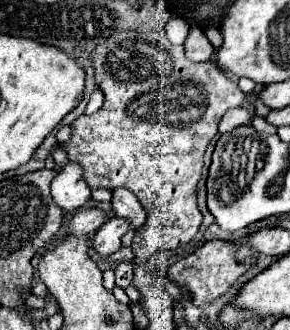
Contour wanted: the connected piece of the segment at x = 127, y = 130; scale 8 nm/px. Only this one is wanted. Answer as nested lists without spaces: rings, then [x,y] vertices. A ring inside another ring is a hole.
[[[118,31],[114,33],[112,37],[108,37],[104,43],[100,43],[96,47],[96,51],[92,53],[92,61],[94,61],[94,69],[96,69],[96,83],[98,87],[104,91],[104,105],[100,107],[100,111],[96,111],[94,115],[86,115],[86,117],[78,117],[74,123],[72,123],[72,137],[66,141],[66,145],[62,145],[62,149],[66,147],[66,153],[68,153],[68,159],[72,163],[78,163],[82,167],[82,177],[86,179],[88,187],[90,189],[116,189],[116,187],[126,187],[130,189],[140,205],[144,207],[146,211],[146,223],[142,225],[140,229],[140,237],[134,237],[132,239],[132,251],[136,255],[136,259],[144,261],[148,257],[152,257],[156,251],[160,249],[178,249],[186,243],[190,243],[194,239],[194,235],[198,233],[198,227],[202,223],[202,213],[198,209],[198,197],[196,197],[196,185],[202,177],[202,167],[204,167],[204,151],[208,147],[208,143],[212,141],[212,137],[218,133],[218,123],[220,123],[220,117],[230,109],[230,107],[242,107],[242,101],[244,101],[244,93],[240,91],[240,87],[230,81],[220,69],[208,69],[210,63],[192,63],[190,59],[186,59],[184,55],[184,47],[182,45],[172,45],[166,37],[164,31]]]

